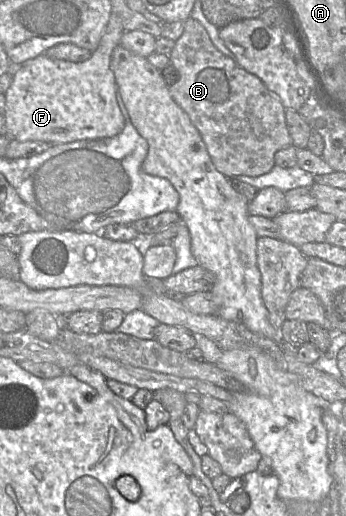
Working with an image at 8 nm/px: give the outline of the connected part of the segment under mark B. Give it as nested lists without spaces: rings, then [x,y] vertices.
[[[192,17],[184,21],[183,34],[169,57],[179,72],[179,80],[169,87],[170,95],[199,131],[215,168],[230,178],[270,172],[276,152],[292,145],[281,101],[257,76],[223,55]]]

